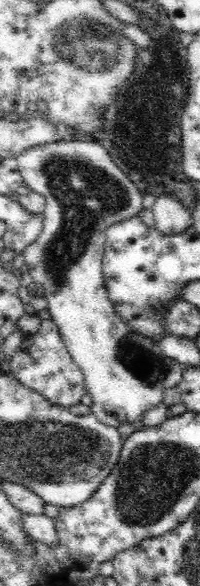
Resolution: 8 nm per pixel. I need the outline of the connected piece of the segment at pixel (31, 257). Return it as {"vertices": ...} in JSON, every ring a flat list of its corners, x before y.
{"vertices":[[57,140,28,148,16,160,24,184,46,197,44,230,35,241,24,247,25,261,33,282,47,299,47,310,60,332,70,359,82,370,85,391,92,399,89,410,100,422,114,428,124,423,142,422,152,408,164,404,165,392,176,388,181,382,184,366,172,358,164,358,154,340,143,336,121,318,108,299,108,289,104,284,102,266,106,229,116,222,138,215,142,209,141,192,116,168,106,150,96,142]]}

